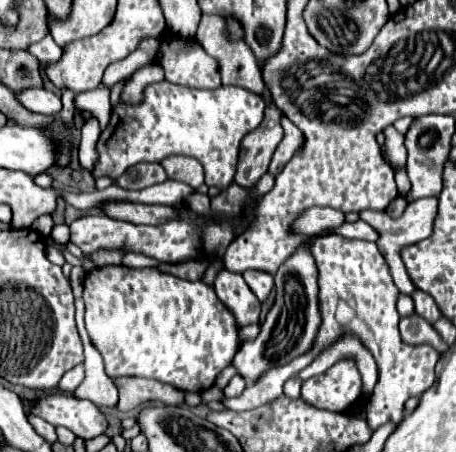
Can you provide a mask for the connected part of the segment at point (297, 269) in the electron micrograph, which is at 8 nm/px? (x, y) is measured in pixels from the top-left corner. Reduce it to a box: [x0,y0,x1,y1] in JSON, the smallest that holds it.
[233,244,321,382]

